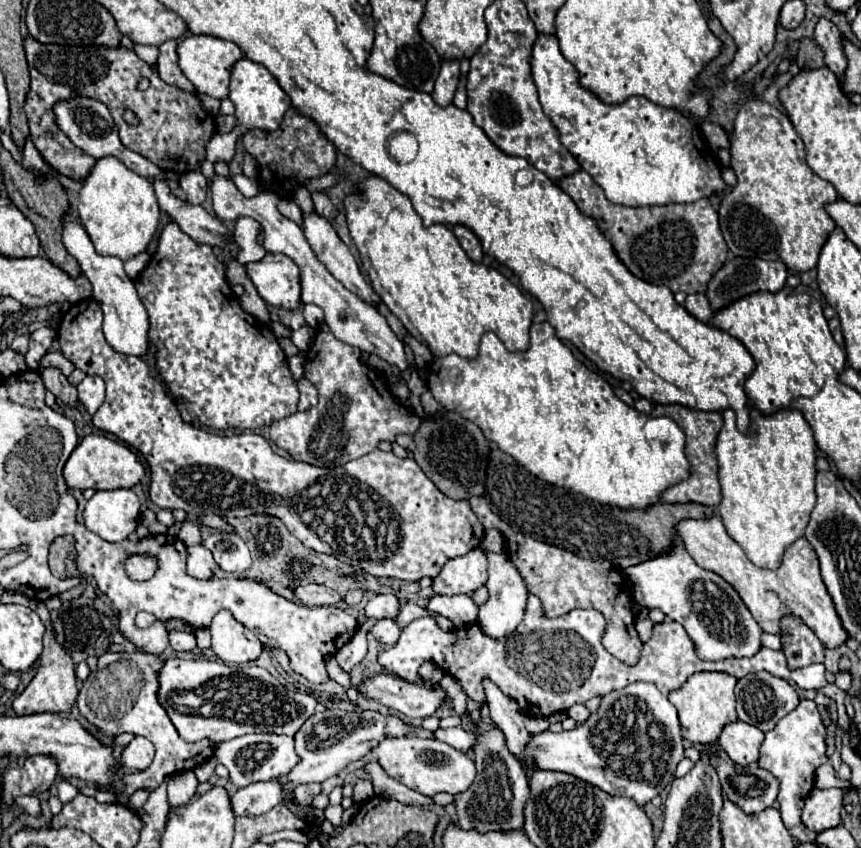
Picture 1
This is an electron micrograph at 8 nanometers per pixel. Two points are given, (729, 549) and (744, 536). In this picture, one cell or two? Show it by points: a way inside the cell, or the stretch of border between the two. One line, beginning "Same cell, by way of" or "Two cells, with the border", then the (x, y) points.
Two cells, with the border (716, 511), (719, 512), (728, 535), (740, 545), (746, 557), (758, 567), (777, 569), (786, 547), (789, 547), (796, 539), (805, 536)

